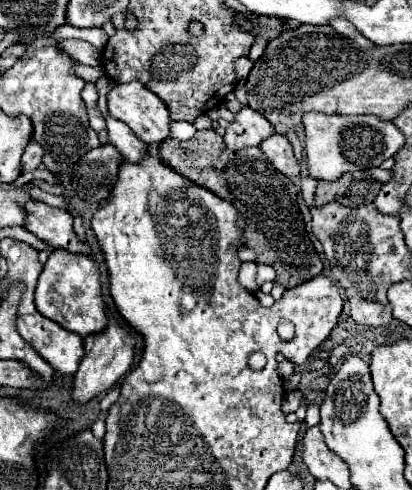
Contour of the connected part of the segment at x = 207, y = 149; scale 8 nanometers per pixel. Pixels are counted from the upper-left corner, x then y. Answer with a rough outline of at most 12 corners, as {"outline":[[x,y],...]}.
{"outline":[[210,128],[166,138],[176,174],[236,206],[246,246],[294,288],[322,274],[296,186]]}

